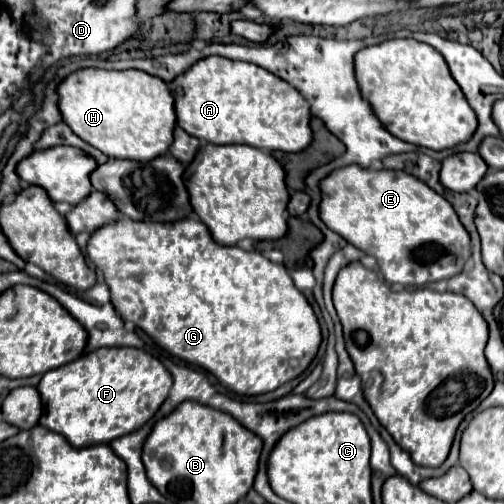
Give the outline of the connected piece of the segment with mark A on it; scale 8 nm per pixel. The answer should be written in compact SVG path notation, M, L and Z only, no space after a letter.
M204 57L172 81L178 125L204 143L246 143L256 149L298 153L312 143L310 105L278 75L246 61Z

